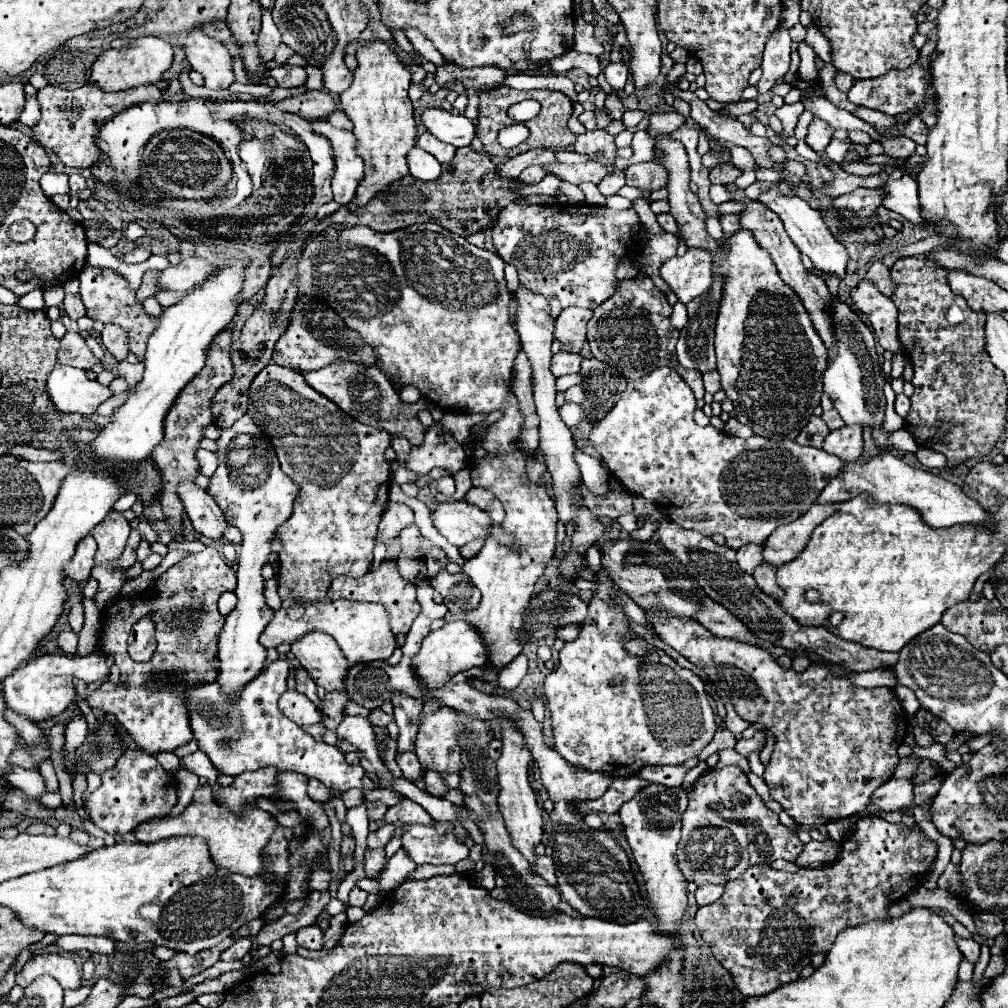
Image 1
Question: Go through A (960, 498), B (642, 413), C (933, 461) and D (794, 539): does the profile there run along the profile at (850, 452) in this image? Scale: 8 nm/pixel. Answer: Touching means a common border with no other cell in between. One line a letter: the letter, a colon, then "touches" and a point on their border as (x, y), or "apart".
A: touches (853, 460)
B: touches (833, 454)
C: apart
D: apart

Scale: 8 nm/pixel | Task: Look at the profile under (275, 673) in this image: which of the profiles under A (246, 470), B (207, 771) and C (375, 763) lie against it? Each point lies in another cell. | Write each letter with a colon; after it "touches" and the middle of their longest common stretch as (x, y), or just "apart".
A: touches (249, 682)
B: touches (210, 760)
C: touches (338, 749)

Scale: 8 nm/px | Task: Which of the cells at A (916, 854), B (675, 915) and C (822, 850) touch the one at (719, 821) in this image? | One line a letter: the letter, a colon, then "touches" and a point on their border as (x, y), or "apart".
A: touches (745, 870)
B: touches (679, 840)
C: touches (800, 853)

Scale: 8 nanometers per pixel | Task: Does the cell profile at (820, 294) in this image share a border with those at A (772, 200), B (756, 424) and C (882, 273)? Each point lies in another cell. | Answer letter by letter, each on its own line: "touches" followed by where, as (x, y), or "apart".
A: touches (782, 224)
B: touches (788, 285)
C: apart

